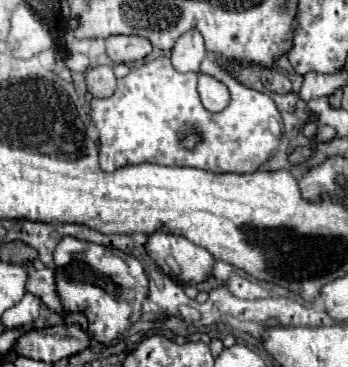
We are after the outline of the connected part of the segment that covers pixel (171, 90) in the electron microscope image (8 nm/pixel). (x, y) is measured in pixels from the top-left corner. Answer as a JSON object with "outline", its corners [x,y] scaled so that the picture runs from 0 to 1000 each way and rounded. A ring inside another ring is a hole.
{"outline":[[[598,147],[586,169],[575,174],[575,202],[603,202],[621,218],[632,218],[661,245],[661,283],[626,311],[598,305],[569,262],[563,229],[569,229],[569,196],[506,196],[489,174],[483,153],[460,153],[437,169],[397,174],[374,191],[368,207],[339,218],[339,240],[328,262],[316,267],[270,267],[259,283],[259,322],[270,343],[287,354],[287,452],[305,469],[328,469],[356,452],[385,452],[408,441],[448,441],[466,452],[552,452],[598,469],[672,469],[672,474],[718,474],[736,469],[759,441],[770,441],[776,420],[799,403],[810,376],[810,316],[787,283],[787,272],[753,251],[718,245],[695,234],[678,213],[667,213],[661,196],[649,196],[626,174],[626,153]],[[546,360],[563,360],[580,371],[580,381],[546,409],[529,398],[529,376]]]}

